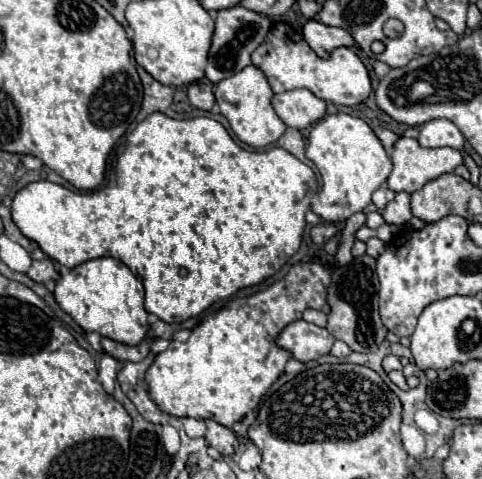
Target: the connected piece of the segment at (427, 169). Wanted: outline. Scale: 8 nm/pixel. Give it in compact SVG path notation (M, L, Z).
M401 136L391 150L391 160L393 160L393 172L387 178L387 188L393 192L415 192L423 188L429 180L435 180L441 174L453 172L459 164L463 164L463 156L455 148L423 148L419 146L417 140Z

